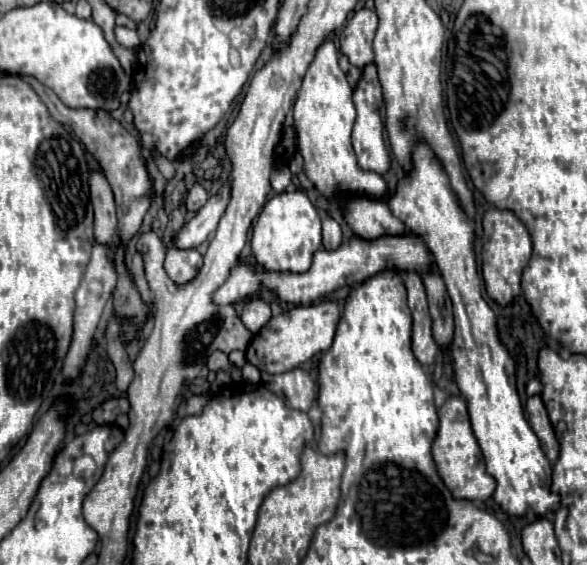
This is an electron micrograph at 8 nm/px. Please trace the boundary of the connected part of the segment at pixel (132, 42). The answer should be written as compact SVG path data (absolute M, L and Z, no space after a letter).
M119 25L115 27L115 39L117 39L119 45L123 45L123 47L127 47L127 49L139 47L139 37L137 37L137 33L131 31L131 29L119 27Z

